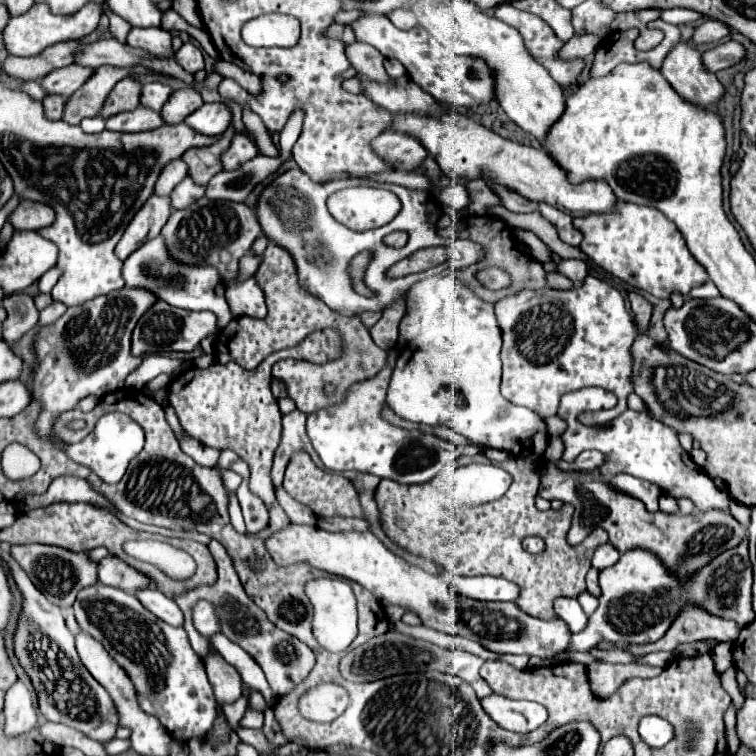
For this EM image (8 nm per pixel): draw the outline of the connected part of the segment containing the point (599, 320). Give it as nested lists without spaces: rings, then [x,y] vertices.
[[[586,278],[582,288],[572,288],[572,290],[550,290],[550,288],[524,290],[514,296],[502,298],[496,304],[496,318],[502,328],[502,342],[504,342],[500,354],[504,364],[500,390],[508,402],[516,406],[526,406],[542,418],[550,418],[556,414],[562,394],[586,386],[598,386],[616,394],[618,404],[613,409],[579,415],[578,420],[582,424],[605,424],[626,410],[626,398],[632,392],[630,346],[638,336],[638,330],[634,318],[625,307],[623,295],[618,290],[614,290],[612,286],[608,286],[598,278]]]

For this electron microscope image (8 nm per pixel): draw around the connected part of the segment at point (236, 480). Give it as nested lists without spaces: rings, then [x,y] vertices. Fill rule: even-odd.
[[[218,465],[214,468],[218,469],[223,483],[229,492],[236,492],[240,484],[242,483],[242,477],[231,470],[220,468]]]

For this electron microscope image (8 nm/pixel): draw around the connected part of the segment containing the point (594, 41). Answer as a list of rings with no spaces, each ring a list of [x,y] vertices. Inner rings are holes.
[[[584,34],[584,36],[574,36],[572,40],[568,40],[560,54],[564,60],[574,60],[574,58],[584,58],[588,54],[592,54],[598,46],[598,38],[594,38],[592,34]]]

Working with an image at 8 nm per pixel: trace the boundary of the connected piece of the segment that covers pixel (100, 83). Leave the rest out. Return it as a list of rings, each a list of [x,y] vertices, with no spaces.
[[[142,65],[133,69],[110,68],[110,66],[96,68],[94,76],[90,76],[90,80],[86,80],[86,84],[82,84],[82,88],[78,88],[78,92],[74,92],[66,100],[66,110],[62,114],[62,120],[66,120],[70,125],[78,125],[80,120],[84,120],[88,116],[98,116],[110,90],[116,86],[116,82],[120,82],[130,72],[136,74],[156,73]]]

